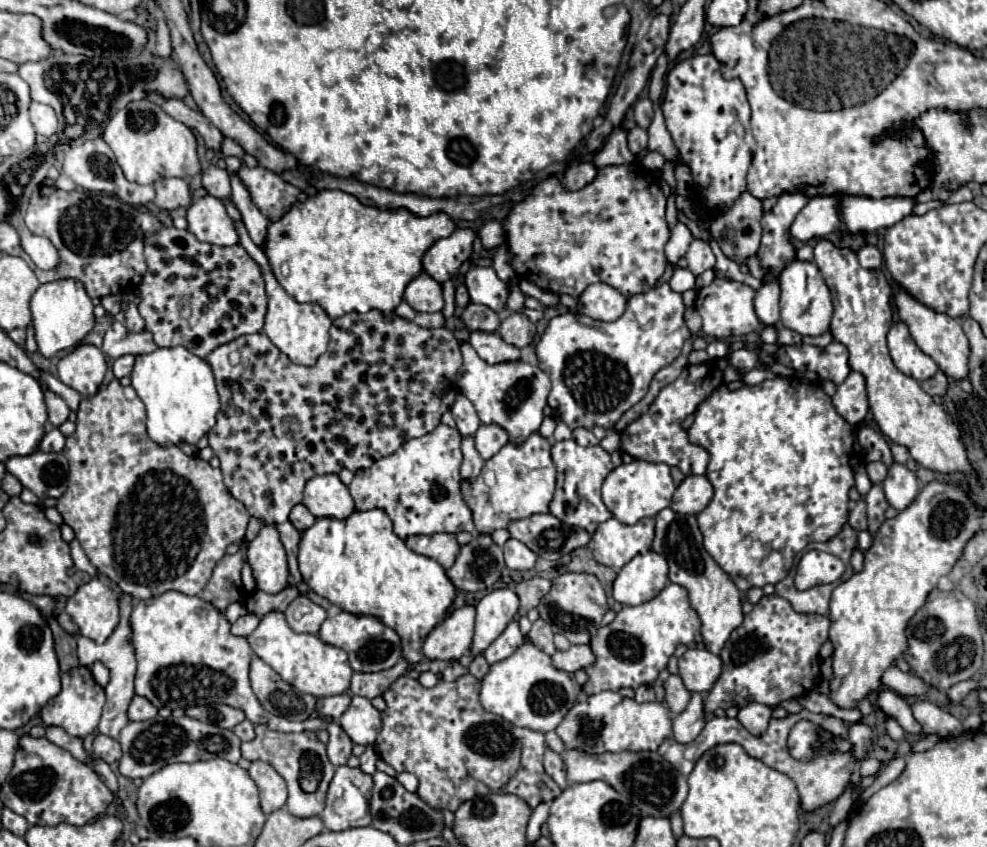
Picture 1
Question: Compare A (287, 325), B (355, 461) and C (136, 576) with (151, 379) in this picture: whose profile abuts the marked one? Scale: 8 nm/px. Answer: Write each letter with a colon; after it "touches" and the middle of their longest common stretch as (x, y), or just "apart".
A: apart
B: touches (217, 394)
C: touches (146, 420)

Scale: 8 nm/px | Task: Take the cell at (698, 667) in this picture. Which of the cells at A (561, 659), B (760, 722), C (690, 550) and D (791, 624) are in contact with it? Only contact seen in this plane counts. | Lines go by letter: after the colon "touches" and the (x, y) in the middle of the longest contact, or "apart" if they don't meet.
A: apart
B: apart
C: touches (711, 651)
D: touches (719, 675)

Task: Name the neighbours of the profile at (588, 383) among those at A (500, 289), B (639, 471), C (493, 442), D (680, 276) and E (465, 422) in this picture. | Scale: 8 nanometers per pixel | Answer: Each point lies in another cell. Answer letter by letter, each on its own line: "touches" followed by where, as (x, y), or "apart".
A: apart
B: apart
C: apart
D: touches (672, 288)
E: apart

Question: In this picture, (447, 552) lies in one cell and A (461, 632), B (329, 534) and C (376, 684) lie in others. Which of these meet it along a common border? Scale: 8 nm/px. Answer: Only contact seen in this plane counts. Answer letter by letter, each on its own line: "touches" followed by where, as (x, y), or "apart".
A: apart
B: touches (424, 555)
C: apart

